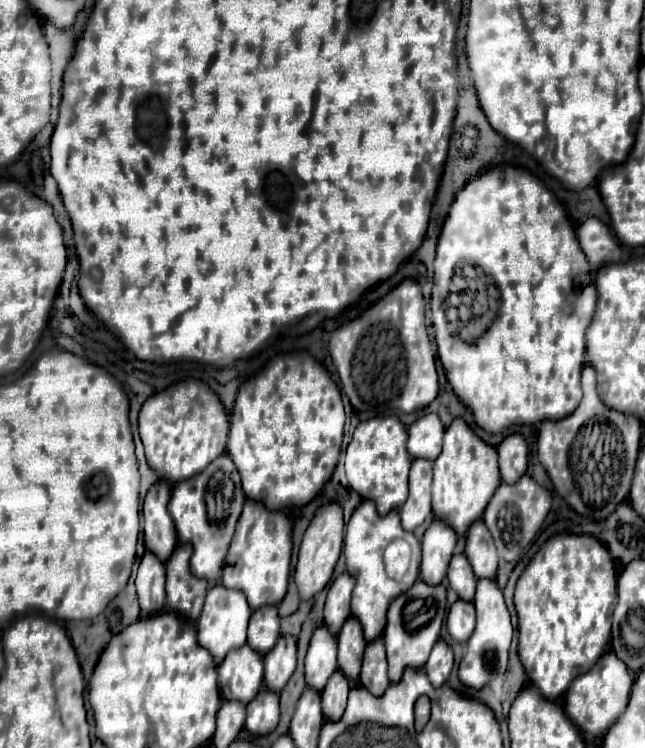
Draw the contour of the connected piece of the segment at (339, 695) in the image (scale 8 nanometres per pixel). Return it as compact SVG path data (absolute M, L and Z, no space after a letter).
M337 670L329 678L325 690L321 692L321 706L323 706L325 720L329 720L329 722L341 720L341 716L345 712L349 690L351 690L351 682Z

